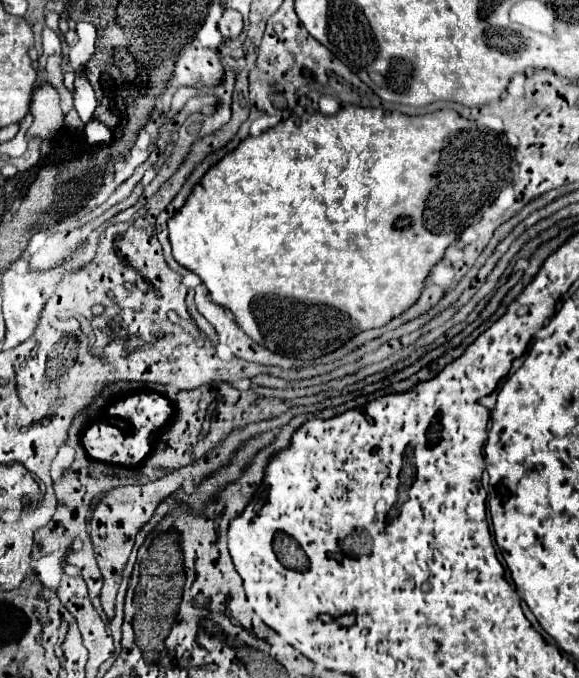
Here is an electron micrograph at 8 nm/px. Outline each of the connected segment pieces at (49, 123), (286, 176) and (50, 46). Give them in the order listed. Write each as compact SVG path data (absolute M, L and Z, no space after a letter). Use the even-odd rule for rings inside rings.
M47 82L33 94L33 126L27 130L29 138L53 138L63 126L63 112L59 106L57 86Z
M345 106L345 108L341 108L341 110L339 110L339 112L337 112L337 114L333 114L333 116L325 116L325 114L321 114L321 112L315 112L315 114L305 114L305 116L301 116L301 118L297 118L297 116L289 116L289 118L287 118L287 120L283 120L283 122L279 122L279 124L277 124L277 126L275 126L275 128L271 128L271 130L267 130L267 132L263 132L263 134L259 134L259 136L249 136L249 138L245 138L245 140L243 140L243 142L241 142L241 144L239 144L239 146L237 146L237 148L235 148L235 150L233 150L233 152L231 152L231 154L227 154L227 156L225 156L225 158L223 158L223 160L219 160L219 162L217 162L217 164L215 164L215 166L213 166L213 168L211 168L211 170L209 170L209 172L207 172L207 174L205 174L205 176L203 176L203 180L201 180L201 182L199 182L199 184L197 184L197 188L195 188L195 190L193 190L193 194L191 194L191 196L189 196L189 200L187 200L187 202L185 202L185 206L183 206L183 208L181 208L181 212L177 212L177 216L173 216L173 218L171 218L171 220L169 220L169 242L171 242L171 246L173 246L173 256L175 256L175 260L177 260L177 262L179 262L179 264L181 264L181 266L185 266L185 268L187 268L187 270L191 270L191 272L195 272L195 274L197 274L197 276L199 276L199 278L201 278L201 280L203 280L203 284L205 284L205 286L207 286L207 290L209 290L209 296L211 296L211 300L213 300L213 302L215 302L215 304L219 304L219 306L223 306L223 308L227 308L227 310L229 310L229 312L231 312L231 314L233 314L233 316L235 316L235 322L237 322L237 326L239 326L239 328L241 328L241 330L243 330L243 332L245 332L245 334L247 334L247 336L249 336L249 338L251 338L251 340L255 340L255 342L257 342L257 344L261 344L261 346L265 346L265 348L267 348L267 350L271 350L271 352L277 352L277 354L281 354L281 356L287 356L287 358L297 358L297 360L307 360L307 362L311 362L311 360L317 360L317 358L321 358L321 356L325 356L325 354L329 354L329 352L335 352L335 350L337 350L337 348L341 348L341 346L343 346L343 344L345 344L345 342L349 342L349 340L351 340L351 338L353 338L353 336L357 336L357 334L359 334L359 332L365 332L365 330L371 330L371 328L381 328L381 326L385 326L385 324L387 324L387 322L391 322L391 320L393 320L393 318L397 318L397 316L401 316L401 314L403 314L403 312L405 312L405 310L407 310L407 308L409 308L409 306L413 306L413 304L415 304L415 302L417 302L417 300L419 300L419 294L421 294L421 290L423 290L423 286L425 286L425 278L427 278L427 276L429 276L429 272L431 272L431 268L433 268L433 266L435 266L435 264L437 264L437 262L441 262L441 260L443 260L443 254L445 254L445 250L447 250L447 248L449 248L449 246L453 246L453 244L455 244L455 242L457 242L457 240L459 240L459 238L457 238L457 236L459 236L459 234L457 234L457 232L459 232L459 228L465 228L465 226L471 226L471 224L473 224L473 222L477 222L477 220L481 220L481 216L483 216L483 212L485 212L485 210L487 210L487 208L489 208L489 206L491 206L491 202L493 202L493 200L495 200L495 198L497 198L497 196L499 196L499 192L501 192L501 188L505 188L505 186L509 186L509 184L513 184L513 168L515 168L515 148L513 148L513 146L511 146L511 144L509 144L509 142L507 142L507 138L505 138L505 136L503 136L503 134L495 134L495 132L489 132L489 130L483 130L483 128L479 128L479 126L477 126L477 124L475 124L475 122L471 122L471 120L467 120L467 118L463 118L463 116L459 116L459 114L457 114L457 112L455 112L455 110L439 110L439 112L433 112L433 114L425 114L425 116L405 116L405 114L401 114L401 112L385 112L385 110L381 110L381 108L377 108L377 110L373 110L373 108L359 108L359 106ZM449 164L451 164L451 166L453 166L453 170L455 170L455 174L457 174L457 176L455 176L455 178L453 178L453 180L455 180L455 186L457 186L457 184L461 184L461 182L463 182L463 188L461 188L461 192L459 192L459 190L453 190L453 192L451 192L451 194L449 194L449 192L445 192L445 190L441 190L441 184L439 184L439 178L441 178L441 174L443 174L443 170L445 170L445 166L447 166L447 168L449 168L449 170L451 170L451 166L449 166ZM469 168L473 168L473 178L467 178L467 176L465 176L465 170L469 170ZM461 202L463 202L463 204L469 204L469 210L467 210L467 212L469 212L469 214L471 214L471 210L473 210L473 214L471 214L471 216L467 216L467 214L465 214L465 212L459 212L459 206L457 206L457 204L461 204Z
M51 28L43 30L43 50L45 50L45 56L49 56L49 54L61 54L59 36Z

